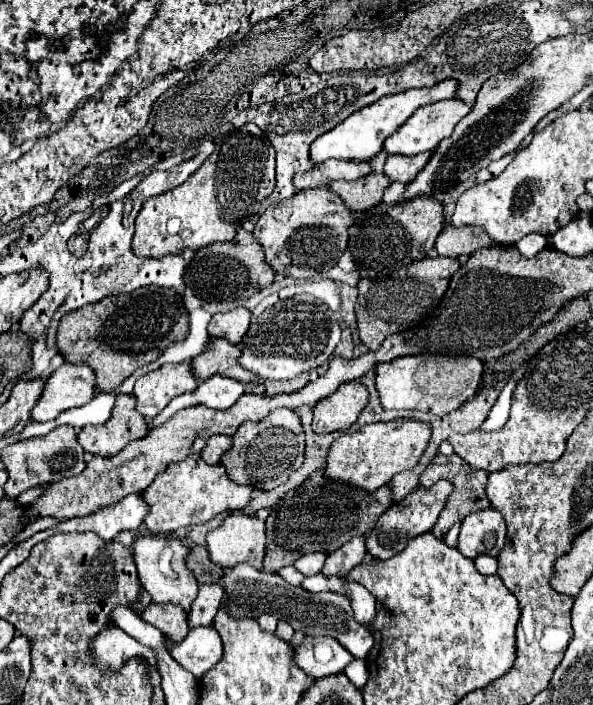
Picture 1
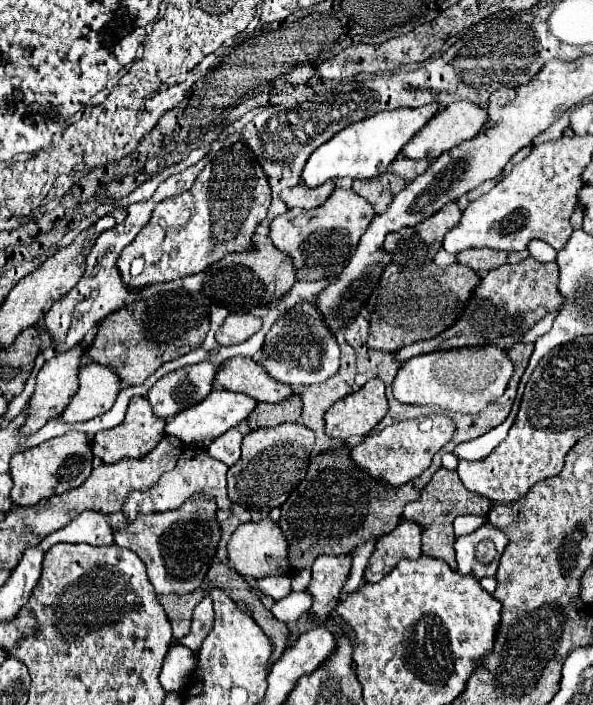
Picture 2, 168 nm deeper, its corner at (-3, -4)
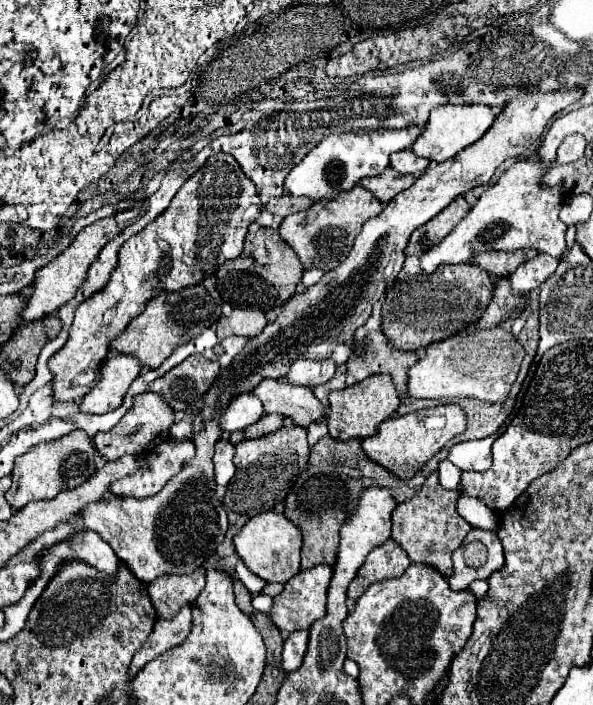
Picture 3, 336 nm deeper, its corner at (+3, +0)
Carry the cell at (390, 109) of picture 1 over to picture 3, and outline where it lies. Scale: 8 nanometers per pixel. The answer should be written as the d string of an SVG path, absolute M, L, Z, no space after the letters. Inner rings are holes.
M409 125L403 129L375 129L371 133L353 133L353 131L331 133L319 145L315 145L299 165L295 165L289 171L285 179L285 189L291 195L305 195L313 201L333 197L339 191L355 187L363 177L381 175L389 167L389 155L413 145L419 133L421 127L417 125Z

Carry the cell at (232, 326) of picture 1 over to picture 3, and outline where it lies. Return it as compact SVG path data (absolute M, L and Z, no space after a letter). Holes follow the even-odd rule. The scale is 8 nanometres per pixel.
M233 309L229 317L217 321L217 337L225 339L231 335L255 337L267 325L265 313L259 309Z

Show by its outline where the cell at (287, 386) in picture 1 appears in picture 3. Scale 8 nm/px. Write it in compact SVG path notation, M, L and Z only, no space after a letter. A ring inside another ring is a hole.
M277 413L263 415L259 421L255 421L253 425L249 425L247 429L231 433L229 441L231 441L233 445L237 445L241 439L255 439L255 437L263 437L263 435L267 435L267 433L271 433L271 431L281 429L281 427L283 427L283 421L285 421L285 417L281 417L281 415L277 415Z

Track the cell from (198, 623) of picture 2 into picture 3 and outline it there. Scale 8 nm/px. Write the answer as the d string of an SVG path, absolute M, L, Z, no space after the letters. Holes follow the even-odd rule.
M189 605L183 607L177 613L177 617L171 619L171 623L157 619L151 637L143 643L143 649L139 649L139 653L135 653L135 657L131 661L131 677L135 673L139 673L155 657L161 657L163 653L183 645L183 641L191 633L191 625L193 625L193 619L191 619L191 607Z

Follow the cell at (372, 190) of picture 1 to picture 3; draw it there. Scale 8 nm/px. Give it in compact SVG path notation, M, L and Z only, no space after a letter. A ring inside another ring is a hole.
M387 167L383 171L383 175L379 177L365 177L363 181L359 181L361 187L365 187L367 191L371 191L383 205L387 205L399 191L411 187L415 181L413 175L403 175L391 167Z

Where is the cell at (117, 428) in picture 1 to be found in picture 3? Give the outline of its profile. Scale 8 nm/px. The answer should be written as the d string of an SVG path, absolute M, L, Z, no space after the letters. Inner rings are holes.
M155 393L135 395L133 405L125 413L125 417L111 431L97 433L93 437L93 443L95 443L95 449L99 451L99 455L103 455L107 461L115 461L123 455L145 455L167 439L167 429L169 429L171 421L173 421L173 409L169 409L169 405L159 395L155 395Z

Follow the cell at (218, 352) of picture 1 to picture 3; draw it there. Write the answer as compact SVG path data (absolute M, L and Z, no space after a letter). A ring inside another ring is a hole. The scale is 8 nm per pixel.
M261 379L251 393L261 399L265 413L293 417L293 421L301 427L307 427L323 417L323 405L315 399L309 387L291 385L283 379Z

